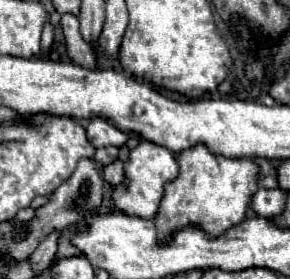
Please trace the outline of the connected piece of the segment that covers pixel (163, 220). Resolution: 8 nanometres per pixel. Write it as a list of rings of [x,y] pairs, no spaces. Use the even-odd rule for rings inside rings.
[[[195,145],[179,155],[179,175],[175,181],[165,185],[165,195],[161,199],[159,211],[155,215],[155,227],[159,243],[167,243],[171,235],[179,233],[189,225],[199,225],[209,237],[219,237],[227,229],[239,225],[247,217],[249,199],[257,189],[257,165],[249,159],[229,159],[223,155],[213,155],[205,145]]]

